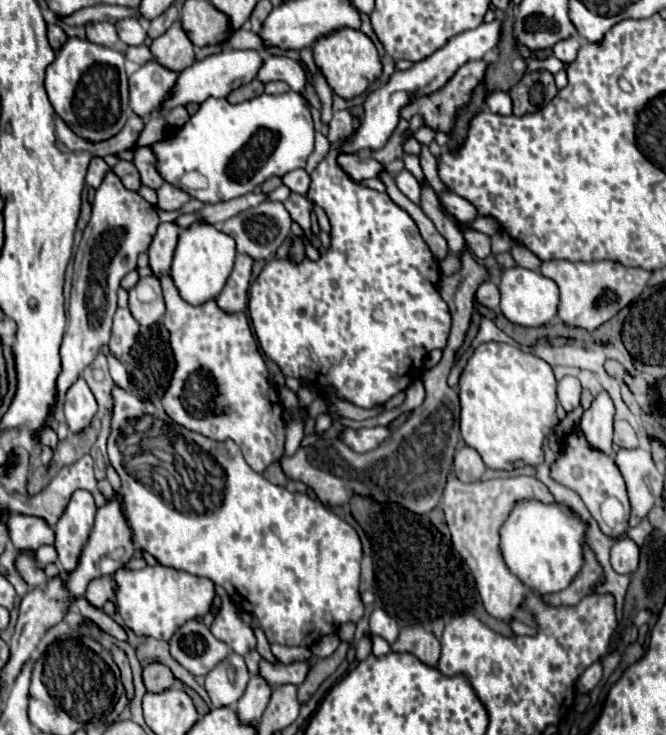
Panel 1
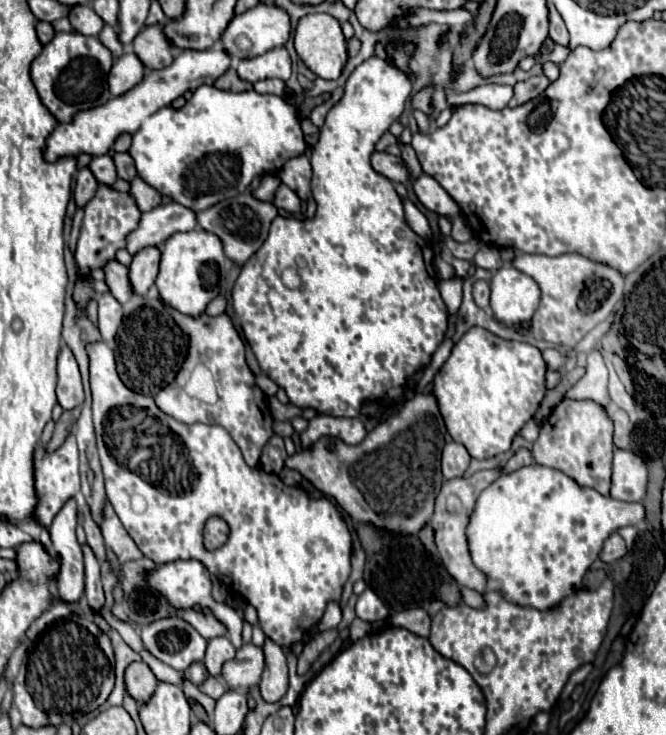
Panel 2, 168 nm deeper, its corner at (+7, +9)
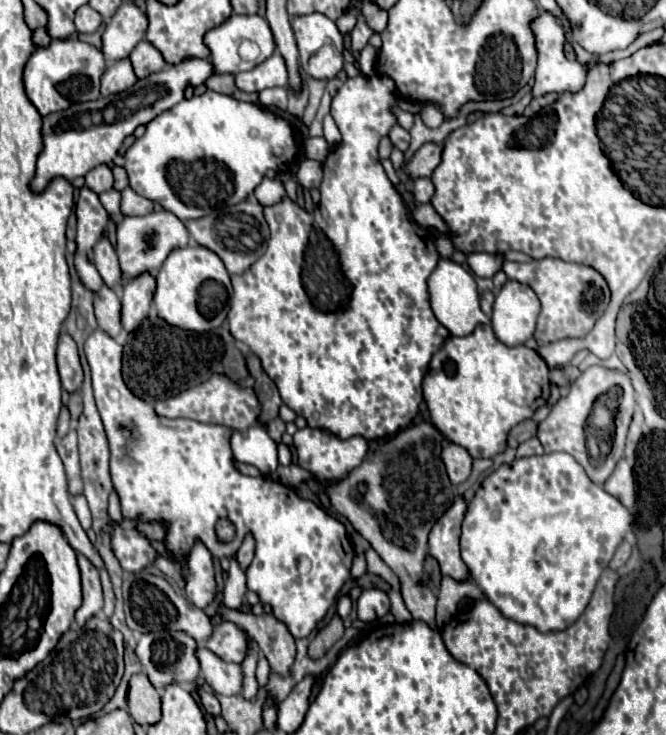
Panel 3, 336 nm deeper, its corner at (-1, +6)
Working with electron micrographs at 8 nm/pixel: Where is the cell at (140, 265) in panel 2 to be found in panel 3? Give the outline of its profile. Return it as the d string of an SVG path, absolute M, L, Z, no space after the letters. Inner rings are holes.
M143 274L143 278L135 278L135 282L123 282L121 324L125 332L135 332L147 318L153 292L155 280L149 274Z

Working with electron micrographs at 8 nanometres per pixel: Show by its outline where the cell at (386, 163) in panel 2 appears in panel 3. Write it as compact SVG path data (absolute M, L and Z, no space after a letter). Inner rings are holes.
M423 144L417 154L403 166L403 172L415 180L421 176L429 176L441 162L441 154L443 154L443 144Z

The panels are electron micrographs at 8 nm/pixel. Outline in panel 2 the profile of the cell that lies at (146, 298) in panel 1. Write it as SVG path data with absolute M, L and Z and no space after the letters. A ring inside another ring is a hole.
M107 263L105 267L105 281L109 285L111 295L119 303L127 303L133 297L133 287L129 281L129 269L123 267L121 263Z

